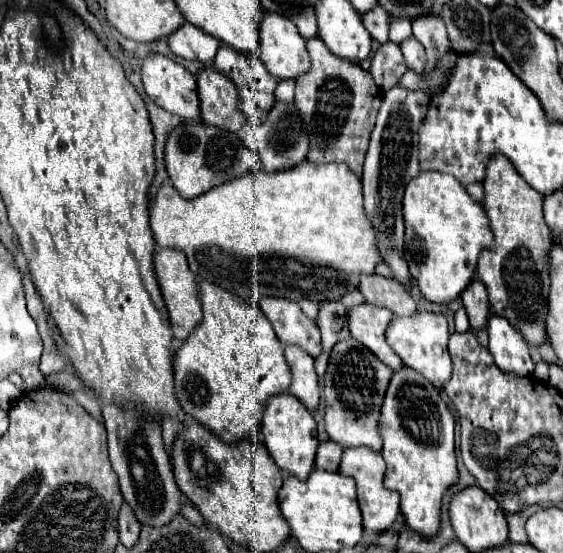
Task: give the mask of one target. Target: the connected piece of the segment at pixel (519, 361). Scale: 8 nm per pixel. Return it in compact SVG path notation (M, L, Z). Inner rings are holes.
M490 312L488 336L488 350L492 352L500 370L514 372L520 376L530 376L534 372L528 342L518 334L518 328L514 328L506 318Z

